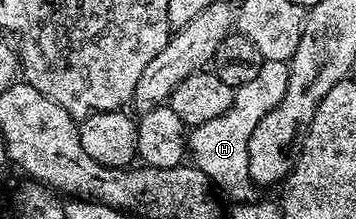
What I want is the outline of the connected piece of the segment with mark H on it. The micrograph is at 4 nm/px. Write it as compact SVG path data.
M264 61L253 80L235 88L235 99L225 113L214 120L205 120L205 124L190 127L187 136L187 152L190 161L201 172L205 172L205 176L209 176L209 180L220 191L223 189L232 198L232 203L260 201L261 194L258 194L260 191L252 188L253 183L249 172L251 137L257 124L261 124L266 114L273 108L277 108L277 104L281 104L289 84L287 67L287 62Z

